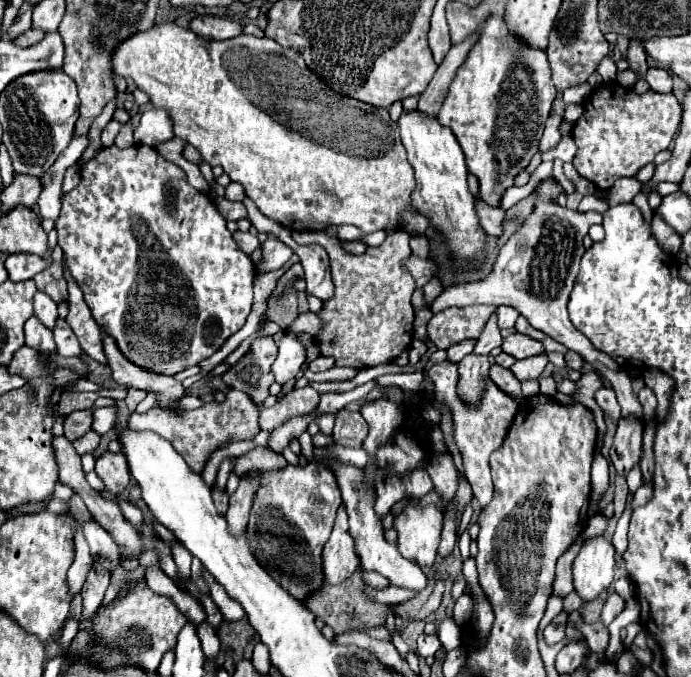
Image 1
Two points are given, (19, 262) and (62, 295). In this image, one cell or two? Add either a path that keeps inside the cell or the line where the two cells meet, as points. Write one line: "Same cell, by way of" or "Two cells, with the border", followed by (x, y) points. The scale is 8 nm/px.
Two cells, with the border (33, 279), (38, 273), (40, 273), (40, 271), (43, 271), (46, 267), (48, 267), (48, 265), (50, 265), (51, 258)

